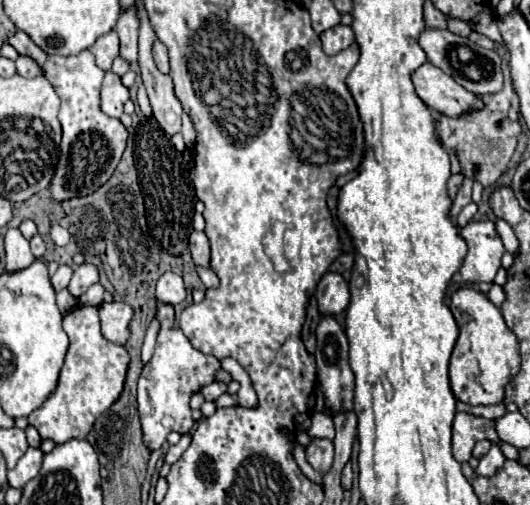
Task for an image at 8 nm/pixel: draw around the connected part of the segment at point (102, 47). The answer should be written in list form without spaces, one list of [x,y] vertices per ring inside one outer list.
[[[114,31],[102,35],[92,47],[90,51],[96,57],[96,65],[104,71],[108,71],[112,67],[112,61],[118,57],[118,35]]]

